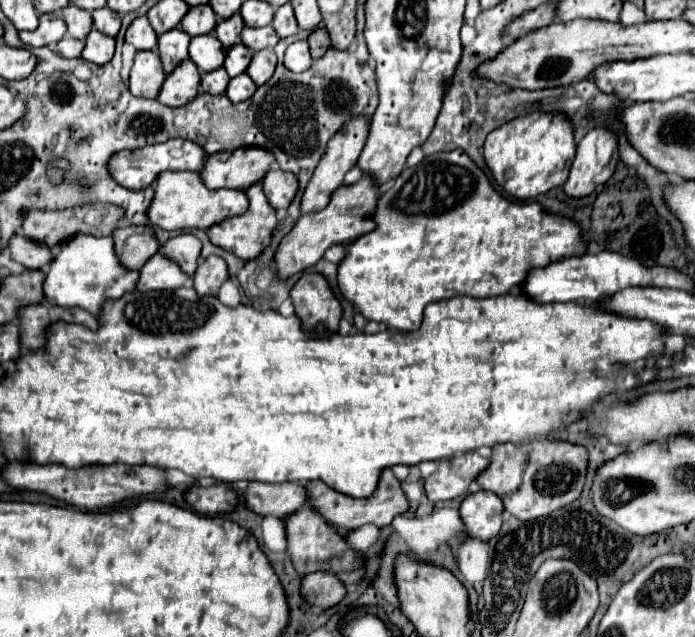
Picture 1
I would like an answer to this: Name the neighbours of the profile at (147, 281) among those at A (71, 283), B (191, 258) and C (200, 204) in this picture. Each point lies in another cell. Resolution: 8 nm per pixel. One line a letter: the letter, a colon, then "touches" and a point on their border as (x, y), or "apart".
A: touches (137, 280)
B: touches (176, 263)
C: apart

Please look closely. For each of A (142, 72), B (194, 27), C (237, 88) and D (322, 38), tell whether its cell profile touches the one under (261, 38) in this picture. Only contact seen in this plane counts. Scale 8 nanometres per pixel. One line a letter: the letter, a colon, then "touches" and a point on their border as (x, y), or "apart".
A: apart
B: apart
C: apart
D: apart

